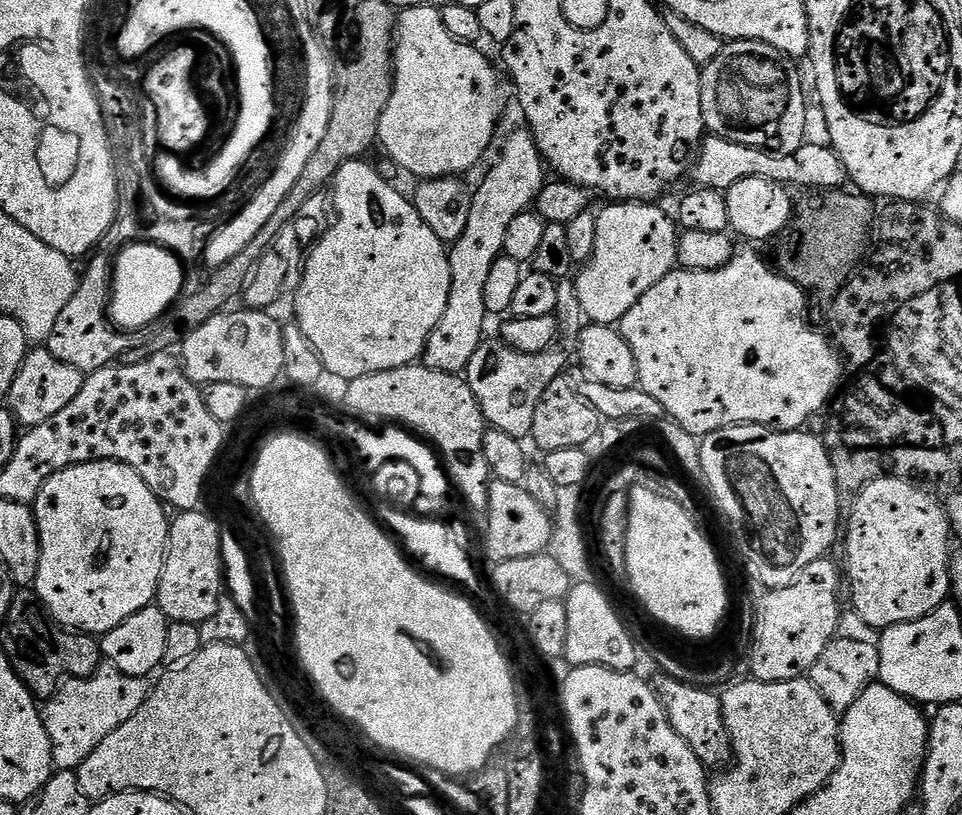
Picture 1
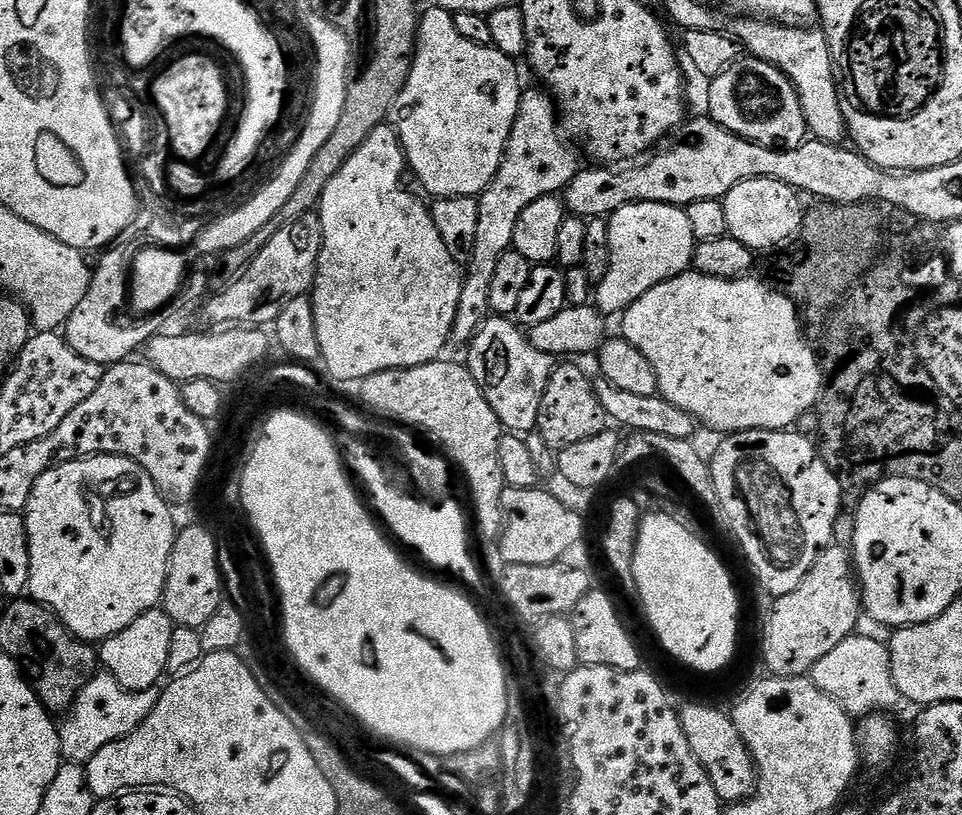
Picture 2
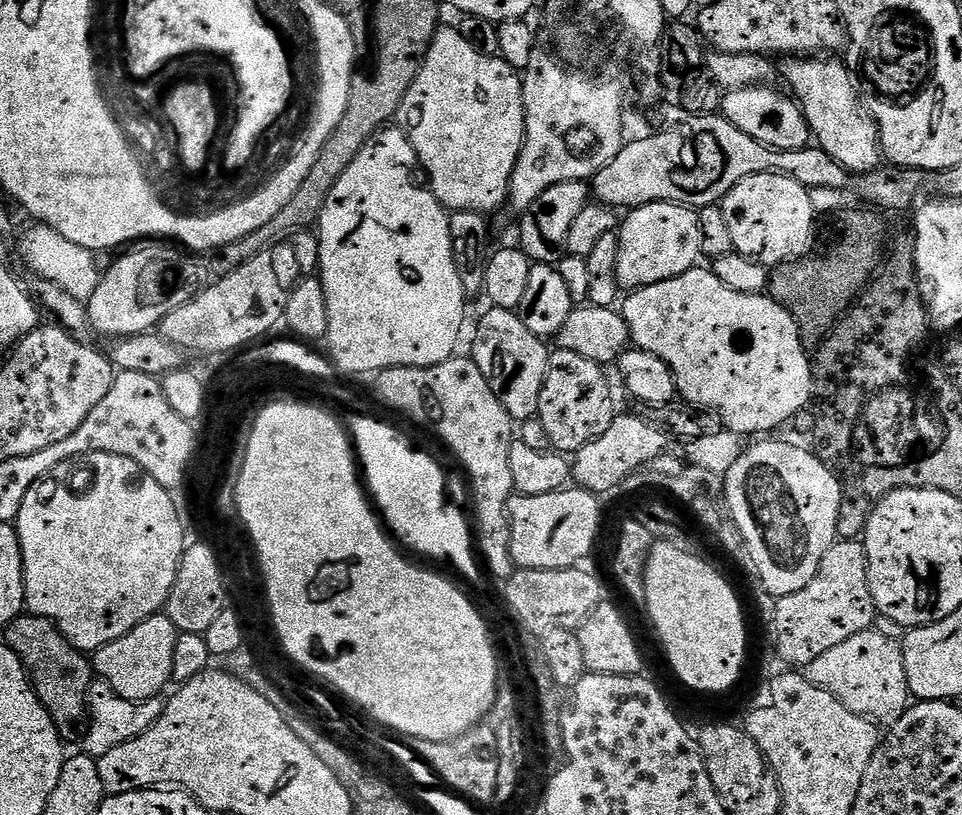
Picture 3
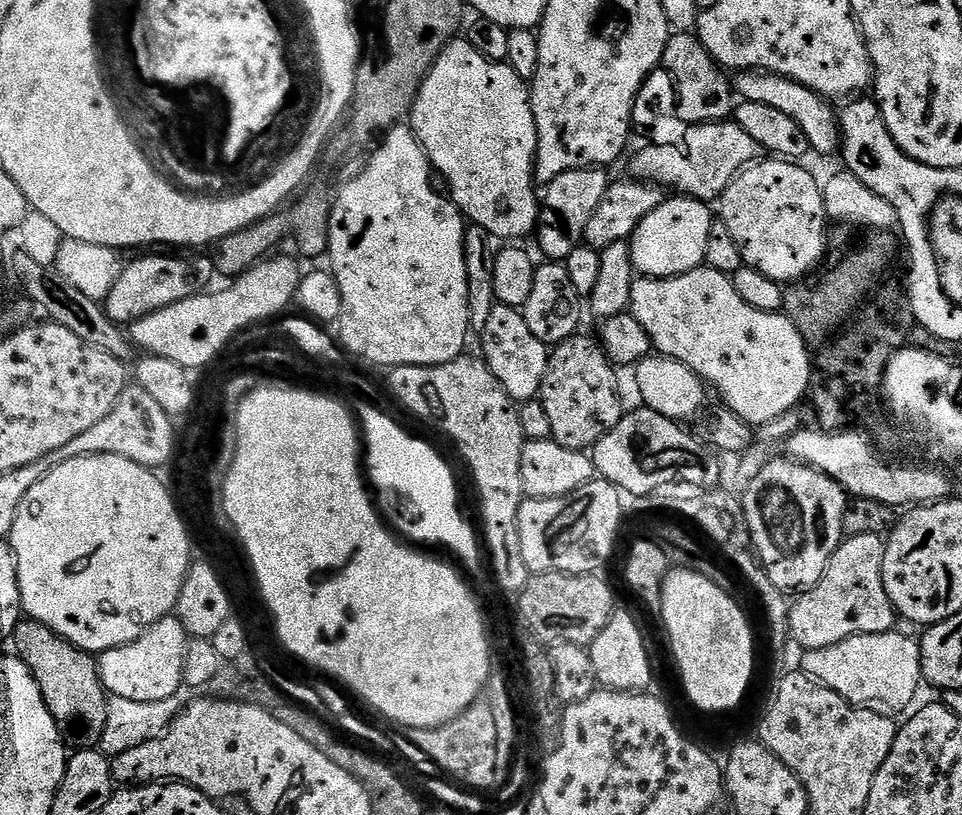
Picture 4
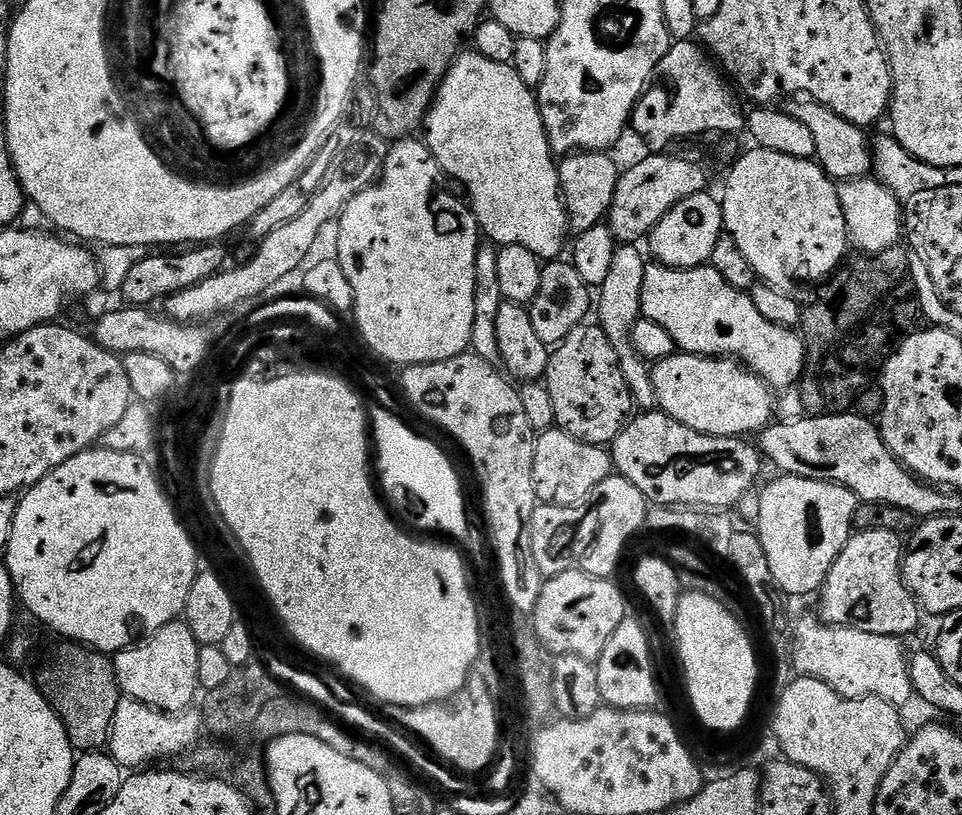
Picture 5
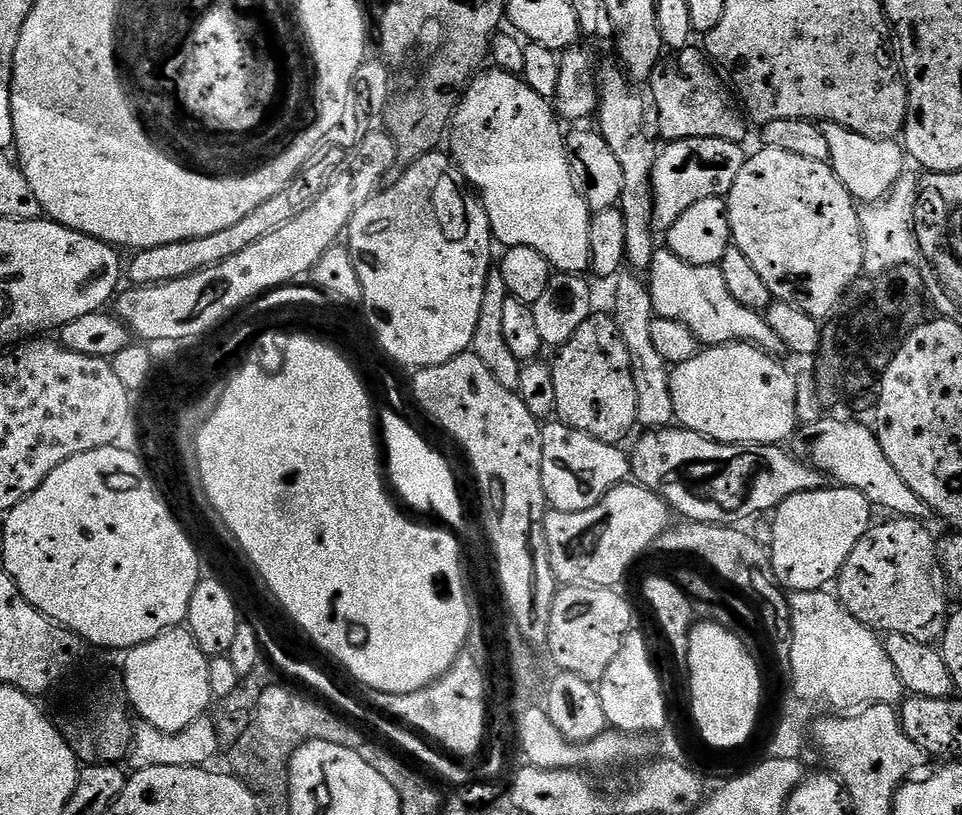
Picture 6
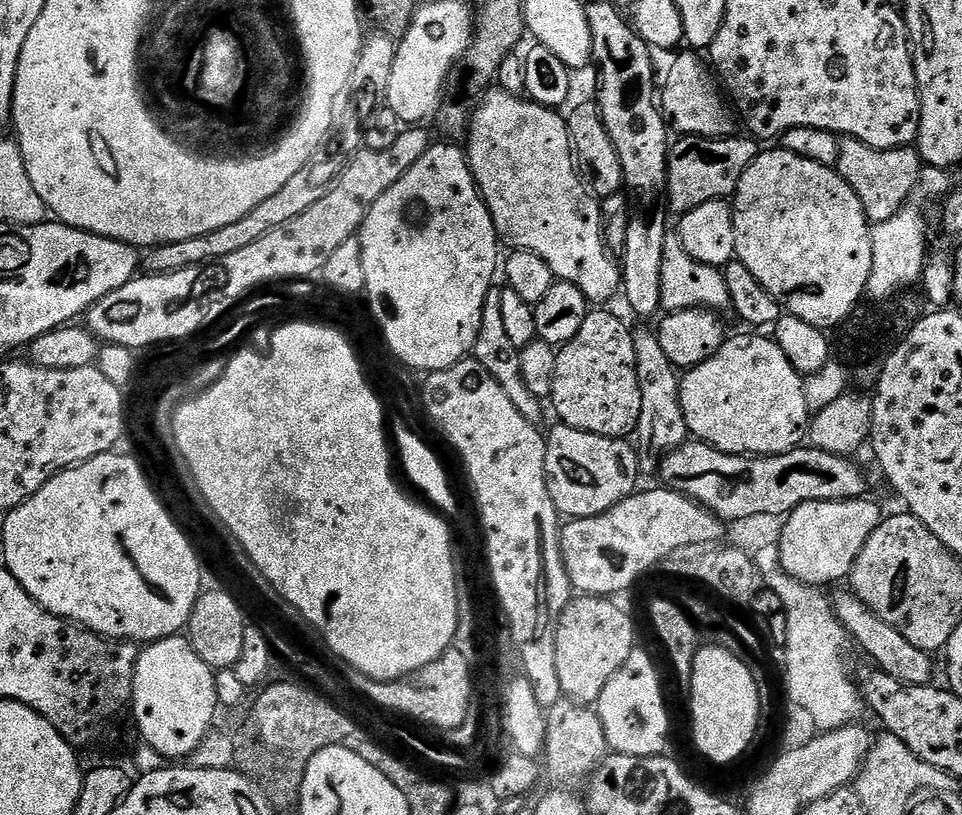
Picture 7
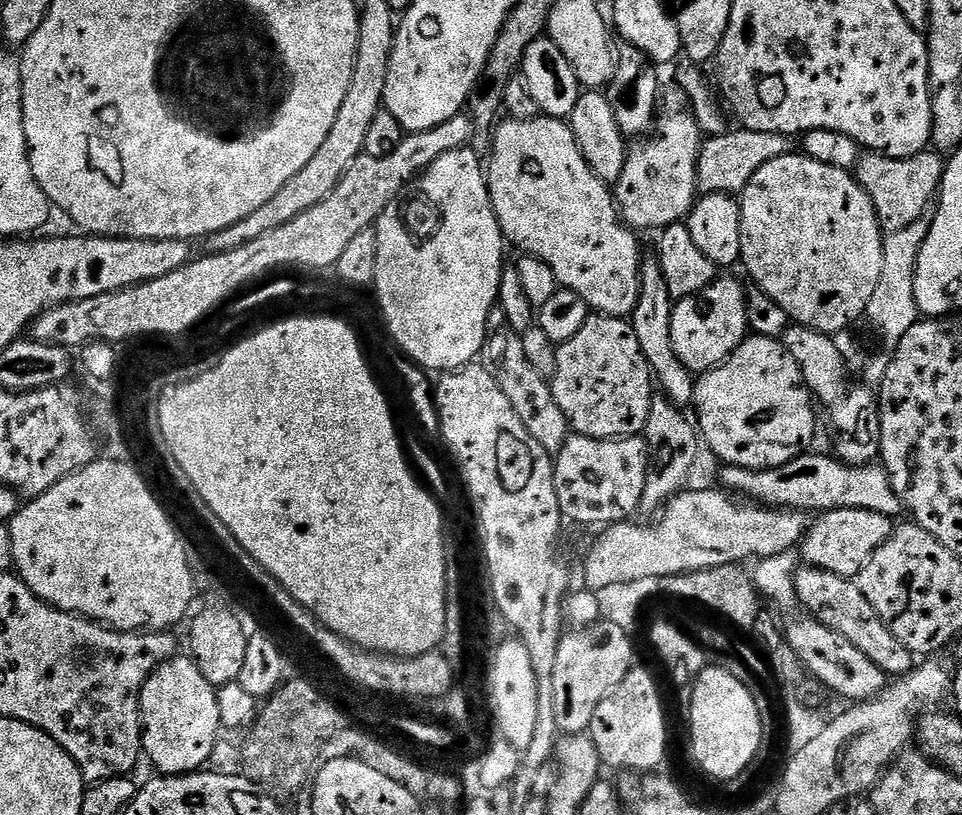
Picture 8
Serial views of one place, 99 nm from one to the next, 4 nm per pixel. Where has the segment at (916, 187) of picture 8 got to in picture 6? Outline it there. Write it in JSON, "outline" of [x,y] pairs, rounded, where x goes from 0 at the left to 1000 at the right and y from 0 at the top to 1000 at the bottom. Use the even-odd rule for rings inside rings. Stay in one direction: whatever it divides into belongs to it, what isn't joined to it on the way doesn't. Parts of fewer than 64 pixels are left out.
{"outline":[[[858,151],[856,160],[857,168],[859,169],[859,179],[861,180],[860,200],[865,202],[871,223],[875,223],[875,228],[879,228],[879,233],[884,237],[886,244],[895,252],[912,250],[918,247],[926,237],[930,223],[942,207],[942,199],[940,199],[940,196],[942,198],[942,188],[939,175],[931,169],[910,172],[900,164],[892,164],[879,155],[871,155],[870,152]]]}

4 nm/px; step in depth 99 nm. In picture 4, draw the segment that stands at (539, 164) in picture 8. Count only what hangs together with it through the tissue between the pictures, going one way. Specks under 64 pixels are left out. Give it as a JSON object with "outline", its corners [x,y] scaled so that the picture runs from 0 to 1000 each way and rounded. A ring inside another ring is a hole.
{"outline":[[[485,48],[471,49],[457,63],[435,110],[426,139],[426,156],[440,179],[446,202],[456,215],[457,211],[462,215],[470,249],[490,274],[501,277],[520,297],[541,297],[544,290],[558,283],[563,250],[555,220],[557,151],[553,139],[553,119],[550,104],[542,93],[534,91],[527,76],[507,74],[497,66]]]}

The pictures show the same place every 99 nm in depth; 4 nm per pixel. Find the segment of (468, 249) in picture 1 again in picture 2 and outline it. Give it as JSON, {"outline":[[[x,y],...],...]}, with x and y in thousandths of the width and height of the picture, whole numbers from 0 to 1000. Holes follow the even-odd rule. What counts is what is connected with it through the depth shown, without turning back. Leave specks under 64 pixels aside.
{"outline":[[[546,107],[542,112],[538,140],[534,145],[518,213],[514,213],[507,232],[497,242],[497,285],[493,287],[493,299],[484,319],[486,329],[484,324],[480,366],[476,366],[476,385],[470,401],[471,423],[482,425],[490,420],[509,387],[509,345],[514,339],[514,326],[518,326],[518,317],[532,304],[538,263],[543,263],[543,258],[559,243],[585,237],[587,228],[605,209],[604,193],[584,161],[574,119],[569,112],[557,108]]]}

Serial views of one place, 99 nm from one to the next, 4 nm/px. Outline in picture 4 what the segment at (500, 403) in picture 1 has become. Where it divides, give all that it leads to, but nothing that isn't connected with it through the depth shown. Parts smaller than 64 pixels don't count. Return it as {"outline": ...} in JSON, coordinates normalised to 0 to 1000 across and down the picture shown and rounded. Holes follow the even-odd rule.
{"outline":[[[517,371],[514,380],[509,380],[509,390],[505,394],[501,417],[501,440],[514,459],[514,464],[522,469],[522,479],[526,479],[529,488],[537,493],[558,490],[563,464],[568,459],[572,427],[559,415],[555,415],[555,410],[551,410],[551,400],[547,400],[544,382]]]}

